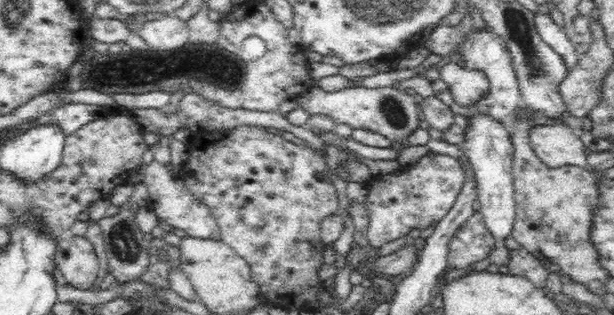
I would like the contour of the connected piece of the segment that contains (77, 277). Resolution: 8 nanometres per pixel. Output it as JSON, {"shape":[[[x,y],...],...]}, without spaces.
{"shape":[[[85,236],[56,242],[54,263],[66,278],[67,286],[83,290],[91,288],[100,271],[100,260],[94,246]]]}

